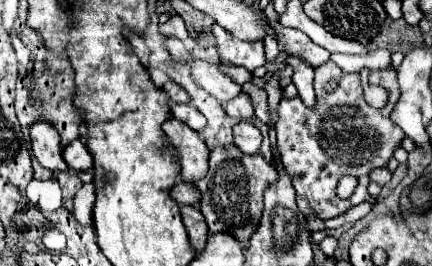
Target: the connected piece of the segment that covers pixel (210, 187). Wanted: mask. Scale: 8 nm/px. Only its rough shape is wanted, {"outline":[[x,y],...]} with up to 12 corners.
{"outline":[[234,143],[196,187],[208,233],[246,247],[276,169]]}

